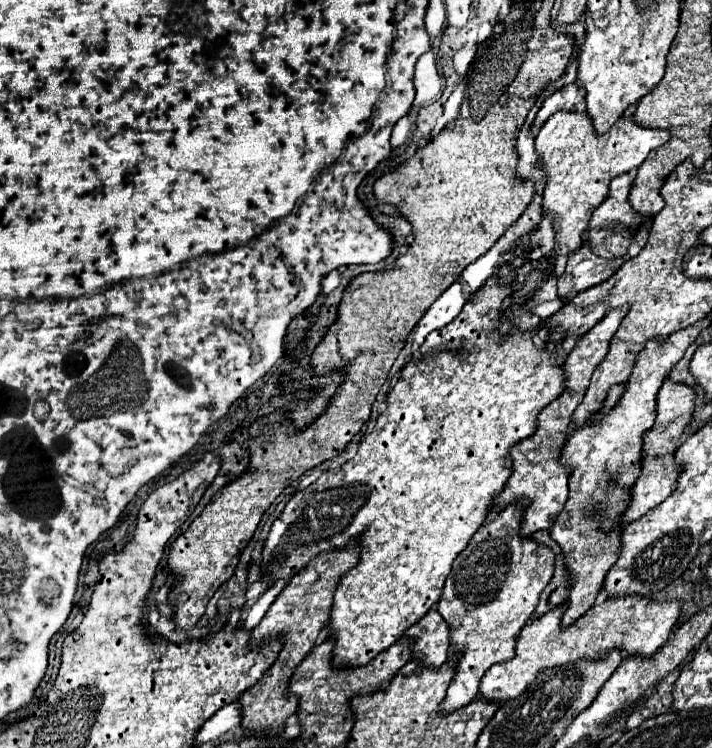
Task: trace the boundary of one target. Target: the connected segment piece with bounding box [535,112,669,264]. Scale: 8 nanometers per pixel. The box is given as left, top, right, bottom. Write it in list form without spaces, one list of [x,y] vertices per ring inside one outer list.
[[[559,112],[541,126],[535,136],[535,152],[545,172],[541,216],[549,216],[555,230],[555,244],[551,252],[545,254],[549,264],[553,264],[563,248],[567,248],[567,256],[571,256],[583,246],[583,232],[589,228],[593,210],[607,198],[609,182],[637,168],[651,150],[663,146],[667,140],[667,130],[641,128],[631,118],[621,118],[607,134],[597,136],[585,112]]]

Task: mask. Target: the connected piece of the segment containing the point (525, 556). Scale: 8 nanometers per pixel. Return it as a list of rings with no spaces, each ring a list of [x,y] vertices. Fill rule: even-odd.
[[[509,506],[499,516],[487,520],[471,538],[469,546],[455,558],[451,574],[445,580],[445,588],[441,600],[437,602],[439,614],[449,626],[449,640],[453,648],[453,656],[457,658],[453,680],[447,688],[447,696],[439,704],[439,712],[455,712],[461,706],[467,706],[479,696],[479,680],[481,676],[497,662],[507,662],[515,654],[515,638],[519,636],[521,628],[531,618],[541,590],[553,576],[553,562],[555,554],[535,542],[533,538],[519,536],[519,522],[521,522],[521,506]]]

